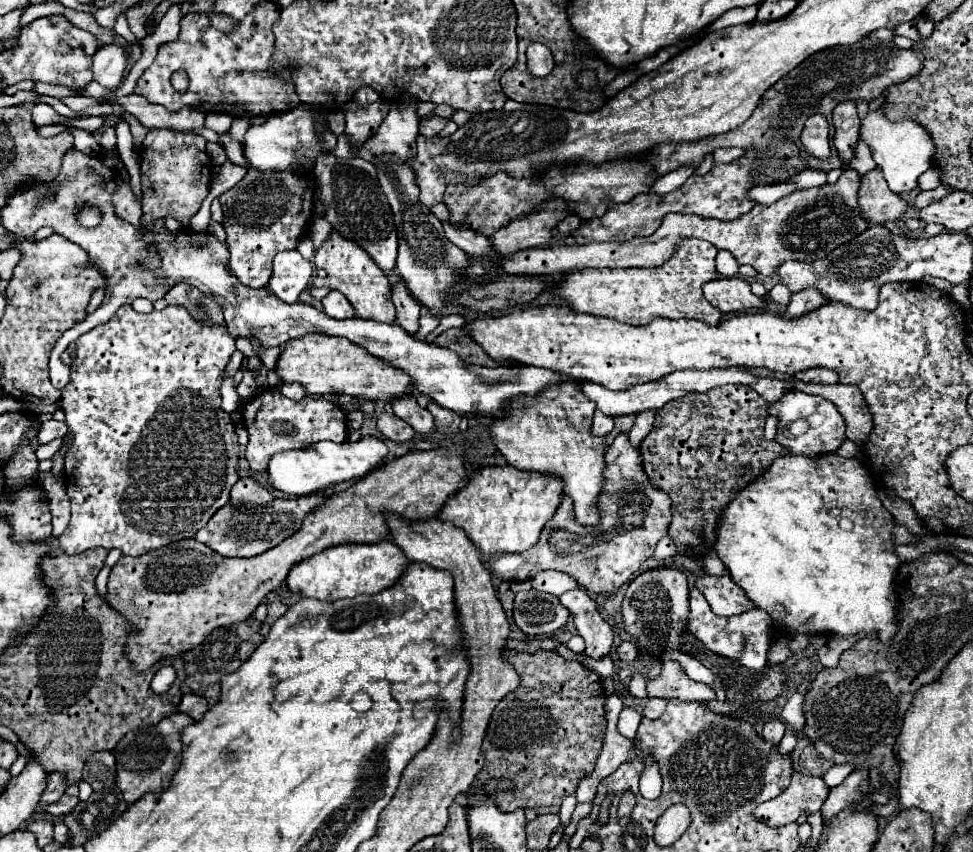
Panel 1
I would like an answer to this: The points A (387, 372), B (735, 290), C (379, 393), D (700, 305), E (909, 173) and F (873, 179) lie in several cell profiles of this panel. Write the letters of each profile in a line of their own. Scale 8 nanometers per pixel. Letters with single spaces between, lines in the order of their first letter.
A C
B
D
E
F

